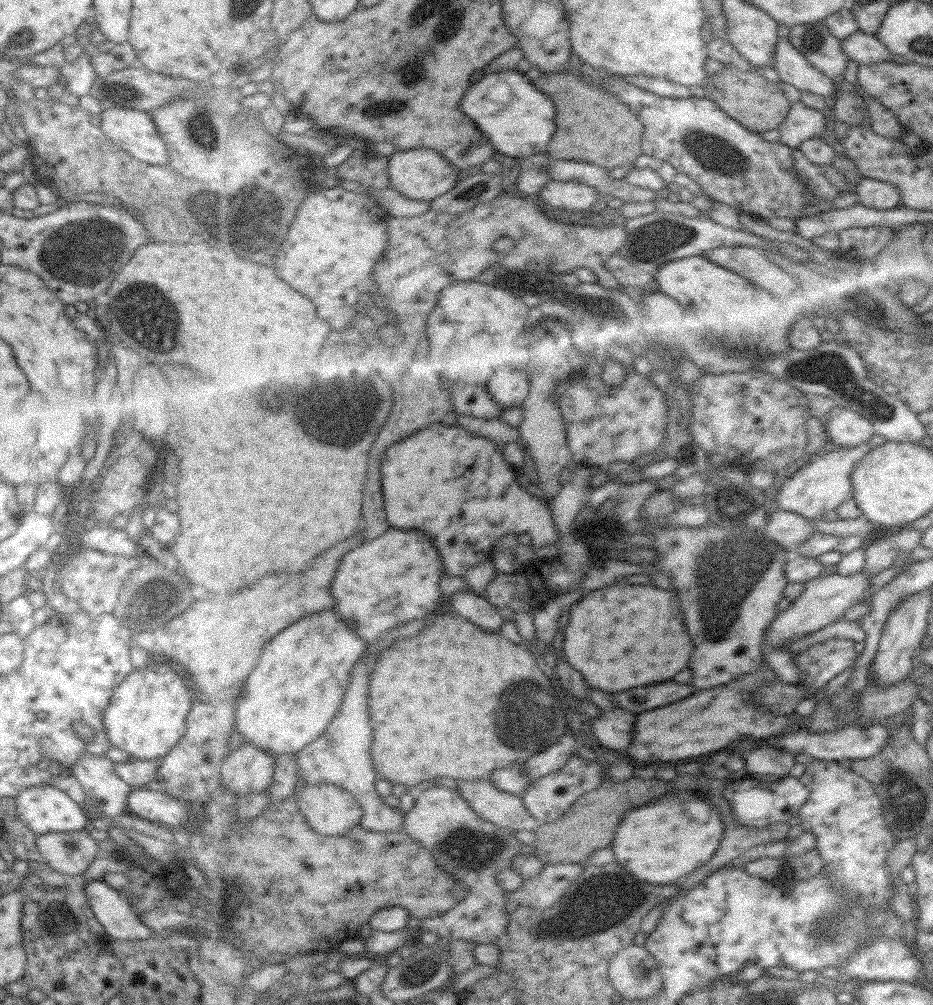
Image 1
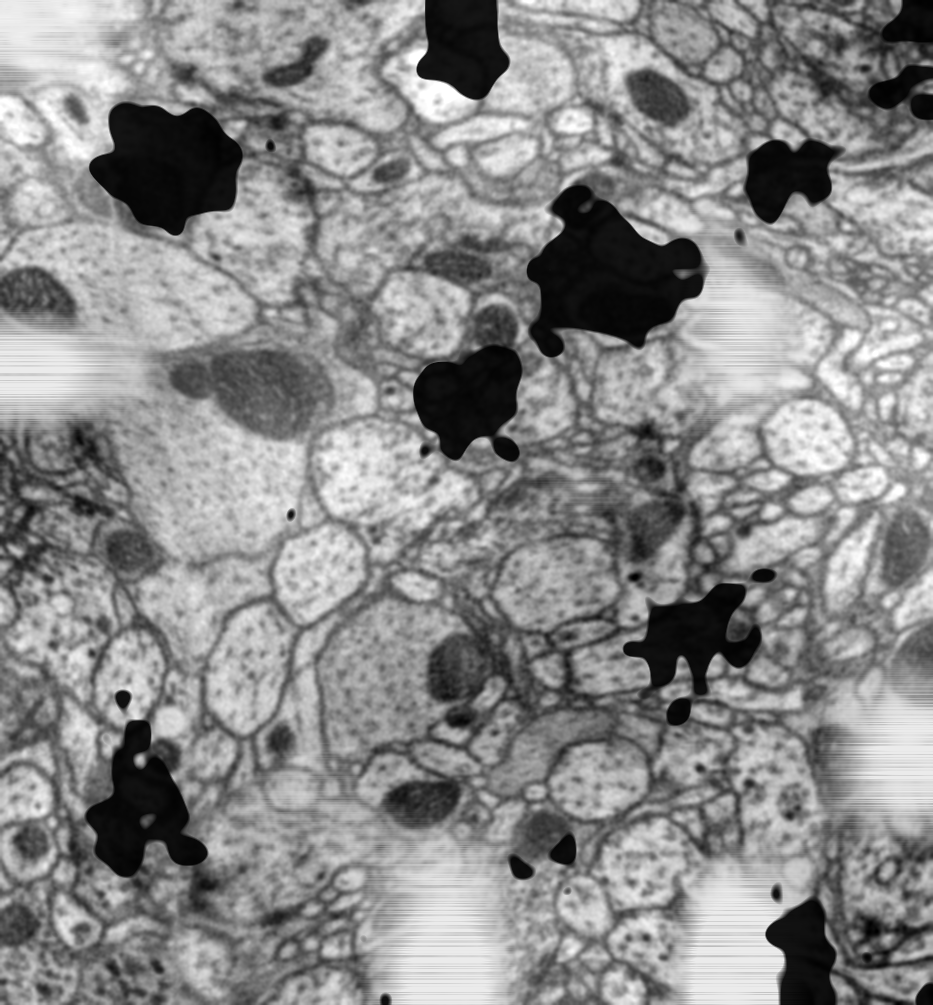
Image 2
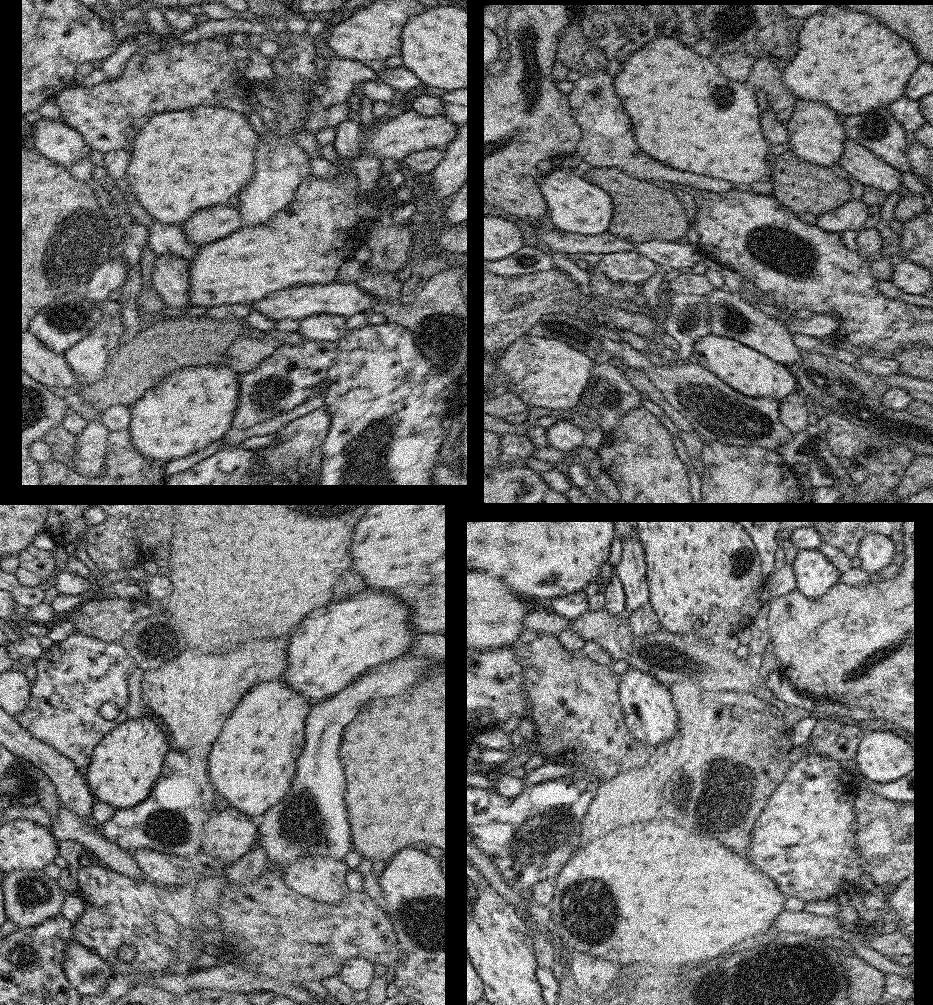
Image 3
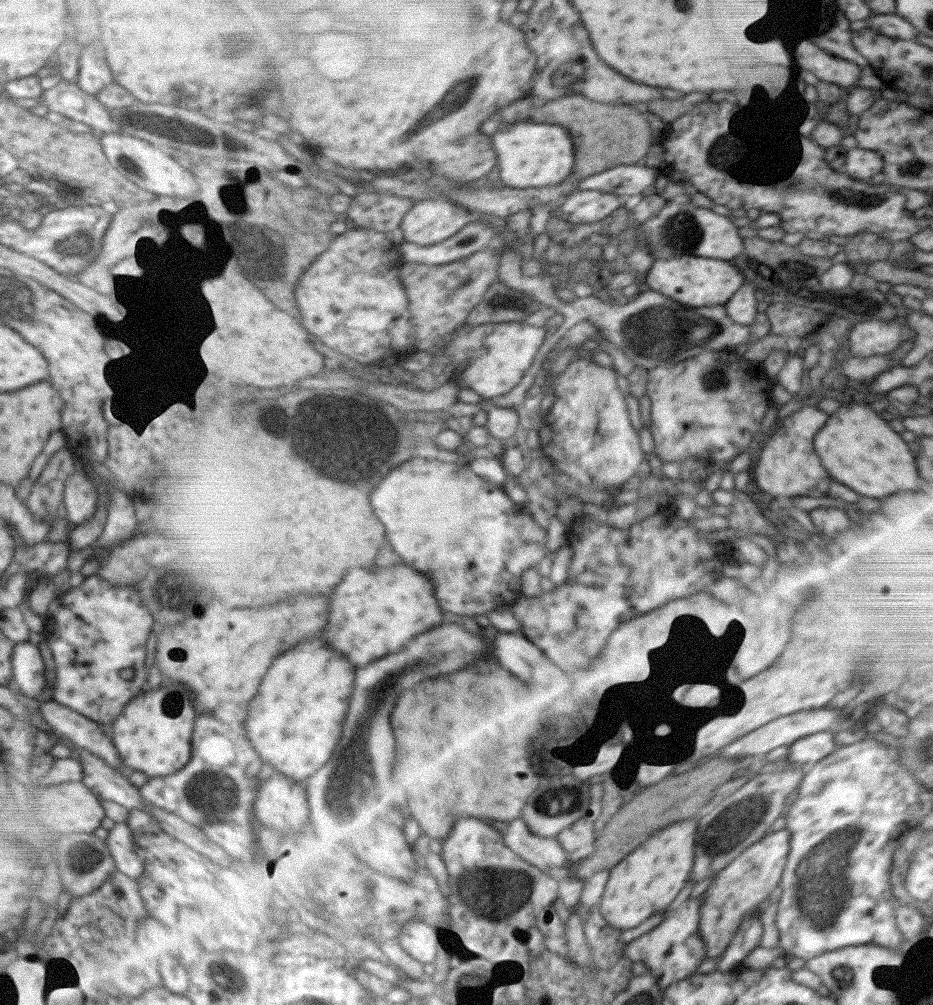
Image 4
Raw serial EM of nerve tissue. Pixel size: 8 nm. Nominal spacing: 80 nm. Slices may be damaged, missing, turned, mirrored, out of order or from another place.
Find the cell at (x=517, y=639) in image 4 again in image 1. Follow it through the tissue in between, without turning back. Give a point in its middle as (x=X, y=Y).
(x=477, y=609)

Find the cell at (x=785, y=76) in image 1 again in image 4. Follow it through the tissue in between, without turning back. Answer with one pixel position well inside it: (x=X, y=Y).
(x=810, y=57)

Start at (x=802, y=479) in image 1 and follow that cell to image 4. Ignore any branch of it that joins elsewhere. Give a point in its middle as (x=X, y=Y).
(x=792, y=461)

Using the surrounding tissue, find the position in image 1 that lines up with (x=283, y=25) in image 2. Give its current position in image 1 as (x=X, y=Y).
(x=388, y=57)

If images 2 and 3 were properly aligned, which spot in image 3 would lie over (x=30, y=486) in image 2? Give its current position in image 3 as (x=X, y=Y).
(x=78, y=582)

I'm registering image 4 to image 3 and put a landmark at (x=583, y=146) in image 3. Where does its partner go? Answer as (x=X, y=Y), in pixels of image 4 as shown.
(x=538, y=79)

